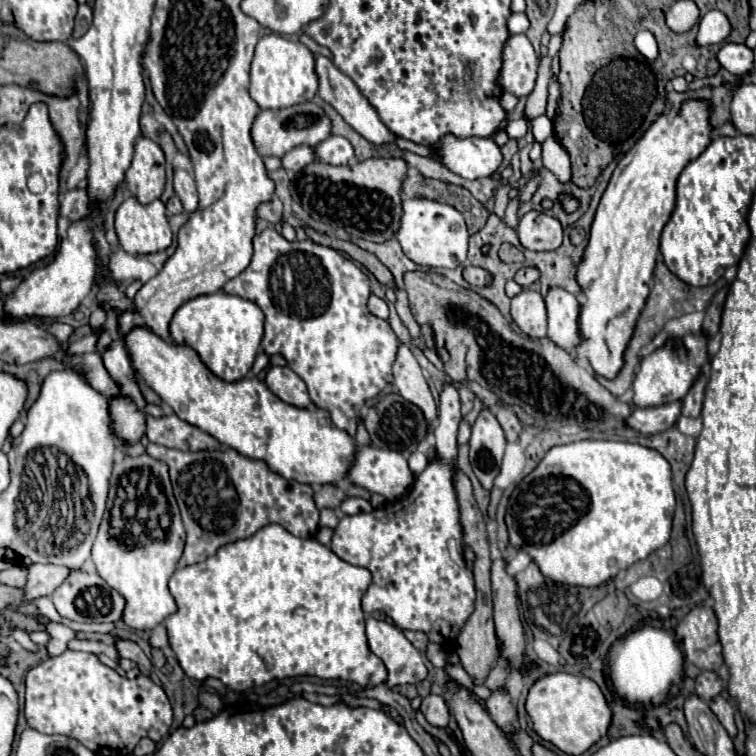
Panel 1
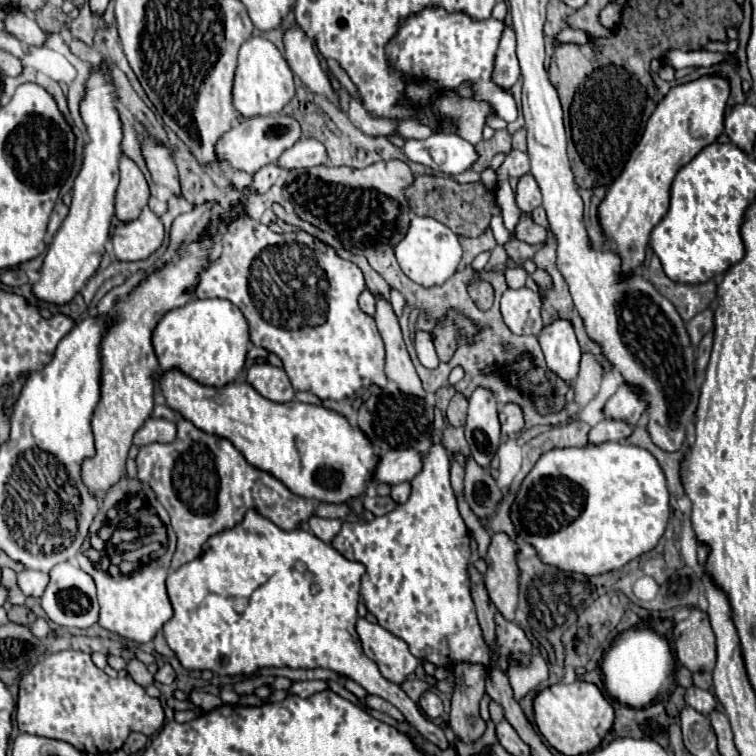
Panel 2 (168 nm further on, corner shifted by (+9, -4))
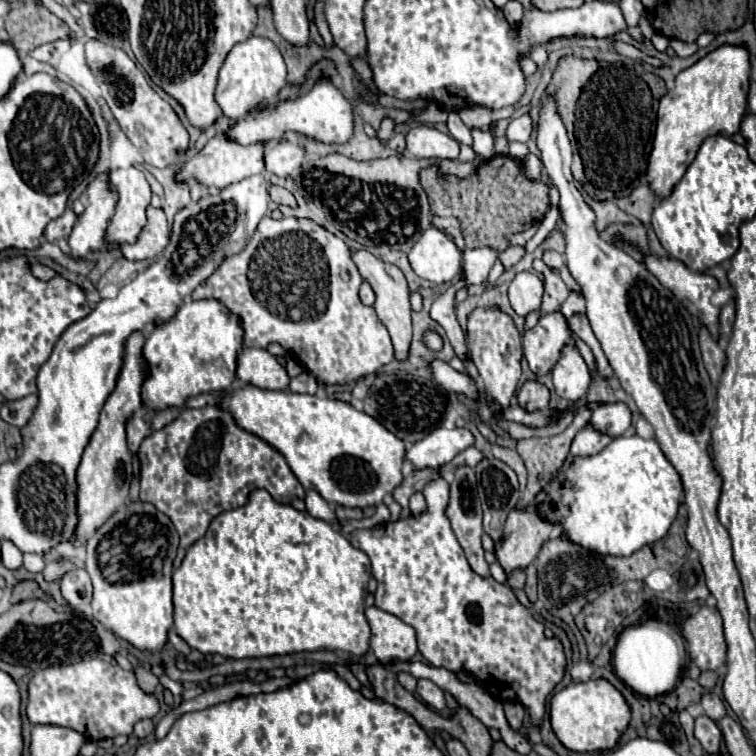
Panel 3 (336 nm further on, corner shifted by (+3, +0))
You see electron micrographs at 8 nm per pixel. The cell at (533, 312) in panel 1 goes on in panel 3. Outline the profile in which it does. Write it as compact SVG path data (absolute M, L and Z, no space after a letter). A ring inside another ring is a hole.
M531 271L517 273L515 279L509 285L511 307L521 317L525 317L527 313L539 309L541 297L543 297L543 281L535 273L531 273Z

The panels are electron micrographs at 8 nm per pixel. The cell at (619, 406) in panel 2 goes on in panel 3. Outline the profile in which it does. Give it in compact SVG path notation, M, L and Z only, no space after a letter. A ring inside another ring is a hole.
M605 403L593 411L589 425L605 431L605 435L621 437L631 427L631 411L625 403Z

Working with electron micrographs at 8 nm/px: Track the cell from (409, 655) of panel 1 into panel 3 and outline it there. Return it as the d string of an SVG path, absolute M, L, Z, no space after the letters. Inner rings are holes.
M373 605L365 609L365 617L371 625L369 647L381 663L393 659L409 661L417 653L415 629L401 621L397 615L391 615Z

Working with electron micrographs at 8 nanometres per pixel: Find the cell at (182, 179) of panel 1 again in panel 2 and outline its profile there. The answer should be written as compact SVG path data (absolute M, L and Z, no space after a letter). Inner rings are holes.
M139 135L141 137L141 145L143 145L143 155L147 161L147 167L151 171L151 177L157 185L165 185L173 195L181 195L181 185L177 179L177 167L171 159L171 153L165 147L159 147L157 143L153 143L151 137L147 135Z

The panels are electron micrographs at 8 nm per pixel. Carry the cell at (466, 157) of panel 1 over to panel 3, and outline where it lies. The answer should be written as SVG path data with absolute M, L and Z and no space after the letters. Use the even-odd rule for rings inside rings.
M419 125L405 133L407 153L419 159L457 159L459 143L431 125Z

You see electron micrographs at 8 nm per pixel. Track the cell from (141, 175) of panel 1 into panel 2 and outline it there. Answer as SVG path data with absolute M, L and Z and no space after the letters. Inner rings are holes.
M121 157L119 161L121 181L115 197L115 215L119 221L133 221L139 217L141 209L149 201L149 185L137 167L137 163L129 157Z

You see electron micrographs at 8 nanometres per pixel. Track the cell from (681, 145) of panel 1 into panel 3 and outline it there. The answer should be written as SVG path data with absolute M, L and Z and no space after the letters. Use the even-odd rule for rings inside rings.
M729 43L707 53L677 75L675 89L659 103L657 131L647 167L651 189L657 197L667 197L673 191L675 183L683 177L707 137L719 133L723 137L731 137L739 131L741 119L747 115L749 79L751 63L747 45Z

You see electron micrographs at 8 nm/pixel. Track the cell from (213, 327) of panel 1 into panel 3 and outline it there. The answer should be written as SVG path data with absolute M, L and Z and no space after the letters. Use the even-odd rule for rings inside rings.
M215 299L183 303L179 307L177 315L169 323L155 327L153 333L145 339L145 345L141 351L141 355L147 363L147 377L141 387L143 405L153 411L163 411L163 409L171 409L171 407L183 407L189 397L195 397L199 393L227 391L235 381L237 353L241 347L243 347L241 321L237 315L229 313L225 305L221 305Z

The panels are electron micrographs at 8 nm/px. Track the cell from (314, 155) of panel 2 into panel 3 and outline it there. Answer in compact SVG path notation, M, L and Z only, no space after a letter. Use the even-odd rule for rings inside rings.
M273 141L265 147L265 169L277 177L289 177L301 163L305 151L291 141Z

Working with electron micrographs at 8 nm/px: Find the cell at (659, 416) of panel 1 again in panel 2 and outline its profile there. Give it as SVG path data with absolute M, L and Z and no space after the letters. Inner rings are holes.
M603 419L599 425L595 425L589 433L589 443L599 445L605 441L625 441L633 433L633 425L621 419Z

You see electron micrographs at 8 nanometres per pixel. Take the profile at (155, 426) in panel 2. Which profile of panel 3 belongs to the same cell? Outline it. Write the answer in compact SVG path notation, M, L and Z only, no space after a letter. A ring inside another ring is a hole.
M133 413L131 419L129 419L129 423L125 423L125 433L127 433L129 449L135 453L135 451L139 449L141 441L143 441L147 435L151 435L151 429L149 429L149 425L141 419L139 413Z

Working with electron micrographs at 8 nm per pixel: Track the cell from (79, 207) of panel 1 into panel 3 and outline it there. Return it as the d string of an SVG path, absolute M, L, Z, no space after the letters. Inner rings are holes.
M67 209L61 217L53 219L53 221L45 227L43 237L45 237L47 241L53 241L53 243L59 241L59 239L67 239L67 237L71 235L75 223L77 223L77 215L75 215L71 209Z

